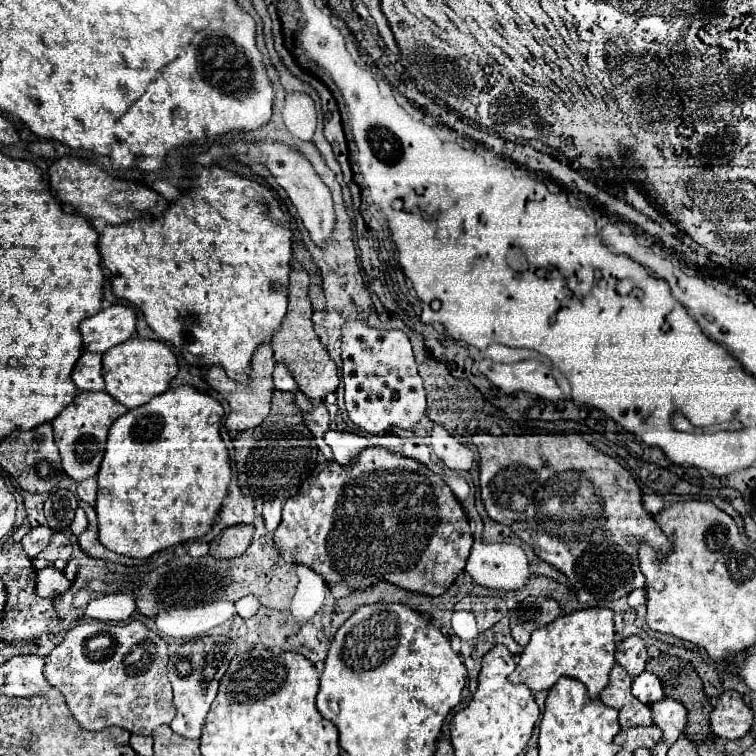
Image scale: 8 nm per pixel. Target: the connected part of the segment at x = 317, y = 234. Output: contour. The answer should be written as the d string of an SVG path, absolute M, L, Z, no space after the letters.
M257 141L257 145L261 147L261 151L267 157L267 169L271 171L271 175L277 179L277 183L287 191L289 199L293 201L299 217L303 219L305 229L311 235L311 241L317 247L325 247L333 235L333 229L335 229L335 211L333 211L331 191L319 179L315 169L311 167L311 163L303 155L299 155L297 151L289 149L283 143L277 143L277 141Z

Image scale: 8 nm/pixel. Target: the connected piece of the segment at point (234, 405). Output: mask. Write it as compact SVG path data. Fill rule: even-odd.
M261 345L257 351L255 351L255 357L251 359L251 385L239 385L235 381L231 381L227 375L225 375L225 369L223 367L211 367L205 375L207 383L225 397L225 401L229 403L231 407L231 413L227 415L227 421L225 421L225 427L233 433L241 433L241 431L247 431L247 429L253 429L257 425L263 423L263 419L269 415L269 409L271 409L271 393L273 393L273 369L275 369L275 361L273 361L273 353L271 353L271 347L269 345Z

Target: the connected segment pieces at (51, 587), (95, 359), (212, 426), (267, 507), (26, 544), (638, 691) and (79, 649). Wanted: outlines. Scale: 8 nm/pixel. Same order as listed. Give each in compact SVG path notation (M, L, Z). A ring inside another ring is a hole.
M45 567L37 571L37 595L55 599L71 587L71 581L55 567Z
M85 351L75 363L71 379L81 391L101 391L105 387L101 377L101 355Z
M181 385L167 389L163 395L113 421L97 473L99 489L95 503L99 541L107 549L127 557L147 559L165 547L199 539L211 529L231 481L229 453L219 433L223 413L223 405L215 397Z
M267 501L263 505L263 519L265 519L265 527L269 533L273 533L277 525L281 523L281 509L283 509L281 501Z
M39 525L39 527L29 529L29 531L25 533L23 541L21 541L23 551L27 553L27 557L29 557L29 559L37 557L37 555L47 547L51 535L53 535L53 529L47 527L47 525Z
M643 671L639 677L633 679L633 695L645 705L651 705L665 697L661 681L657 679L657 675L653 675L649 671Z
M131 621L129 625L115 625L115 623L83 623L67 631L65 639L45 657L45 679L63 693L67 707L75 721L89 731L99 731L103 727L123 727L135 735L151 735L155 727L169 725L175 717L175 705L171 695L171 683L167 681L167 643L151 631L141 621ZM143 645L145 653L133 665L127 665L127 655L137 647Z

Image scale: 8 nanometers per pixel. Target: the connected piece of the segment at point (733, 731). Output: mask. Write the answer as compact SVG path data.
M725 691L717 697L717 705L711 711L711 729L717 737L725 737L725 739L743 737L751 729L751 725L753 725L753 711L737 691Z

